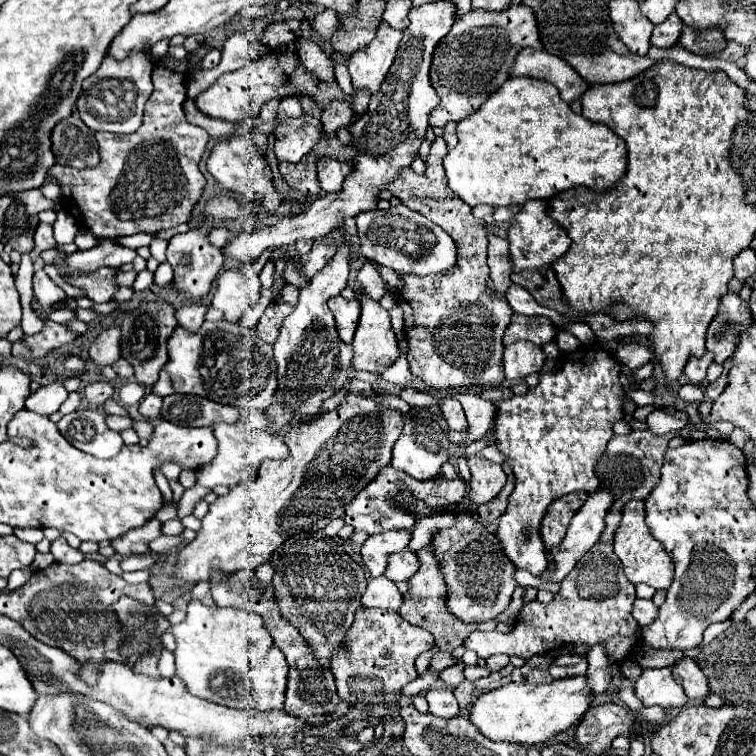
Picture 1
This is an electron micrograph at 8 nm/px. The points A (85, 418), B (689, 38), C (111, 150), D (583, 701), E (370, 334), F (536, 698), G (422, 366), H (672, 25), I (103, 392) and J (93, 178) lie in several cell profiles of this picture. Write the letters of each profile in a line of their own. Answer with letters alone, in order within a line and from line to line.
A
B
C J
D F
E
G
H
I

